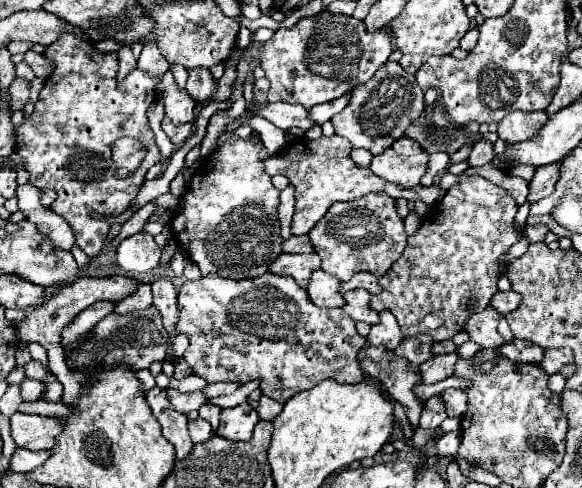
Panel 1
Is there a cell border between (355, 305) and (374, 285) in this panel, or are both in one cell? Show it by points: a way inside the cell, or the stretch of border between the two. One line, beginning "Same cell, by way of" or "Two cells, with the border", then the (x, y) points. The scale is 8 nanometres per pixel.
Two cells, with the border (343, 293), (352, 290), (357, 290), (358, 288), (364, 288), (364, 290), (367, 290), (368, 292), (370, 292), (370, 294), (373, 295)

